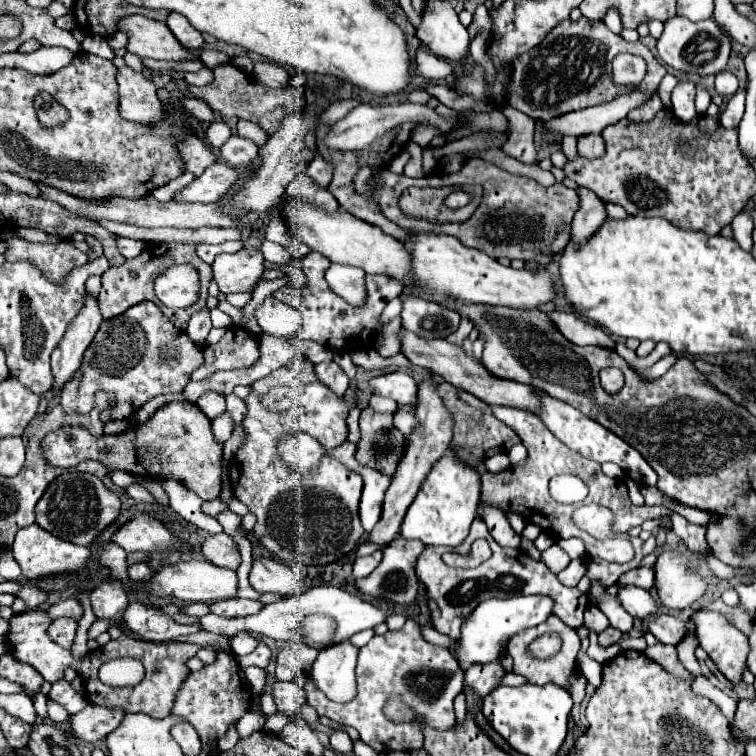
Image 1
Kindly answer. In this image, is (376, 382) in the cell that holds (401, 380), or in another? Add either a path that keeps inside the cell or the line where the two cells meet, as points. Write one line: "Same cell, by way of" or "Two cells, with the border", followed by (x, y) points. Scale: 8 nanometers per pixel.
Same cell, by way of (388, 385)

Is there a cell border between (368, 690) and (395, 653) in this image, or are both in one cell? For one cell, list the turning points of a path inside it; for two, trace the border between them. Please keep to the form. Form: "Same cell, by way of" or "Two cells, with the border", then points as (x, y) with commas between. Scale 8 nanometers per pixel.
Same cell, by way of (382, 674)

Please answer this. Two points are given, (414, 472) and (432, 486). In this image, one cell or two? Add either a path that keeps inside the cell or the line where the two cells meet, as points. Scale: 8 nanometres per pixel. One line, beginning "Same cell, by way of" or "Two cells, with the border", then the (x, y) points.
Two cells, with the border (399, 537), (400, 524), (403, 522), (407, 509), (415, 500), (423, 481), (431, 472), (433, 465), (450, 451)

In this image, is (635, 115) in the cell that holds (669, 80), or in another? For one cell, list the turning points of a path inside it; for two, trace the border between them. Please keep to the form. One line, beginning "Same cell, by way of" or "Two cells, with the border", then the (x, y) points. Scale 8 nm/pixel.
Two cells, with the border (657, 94), (659, 95), (664, 107)

